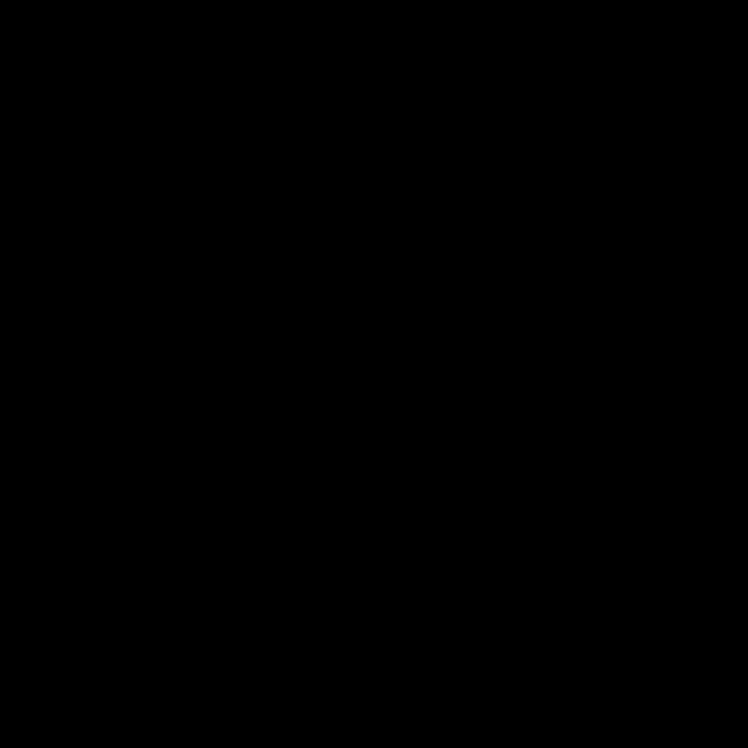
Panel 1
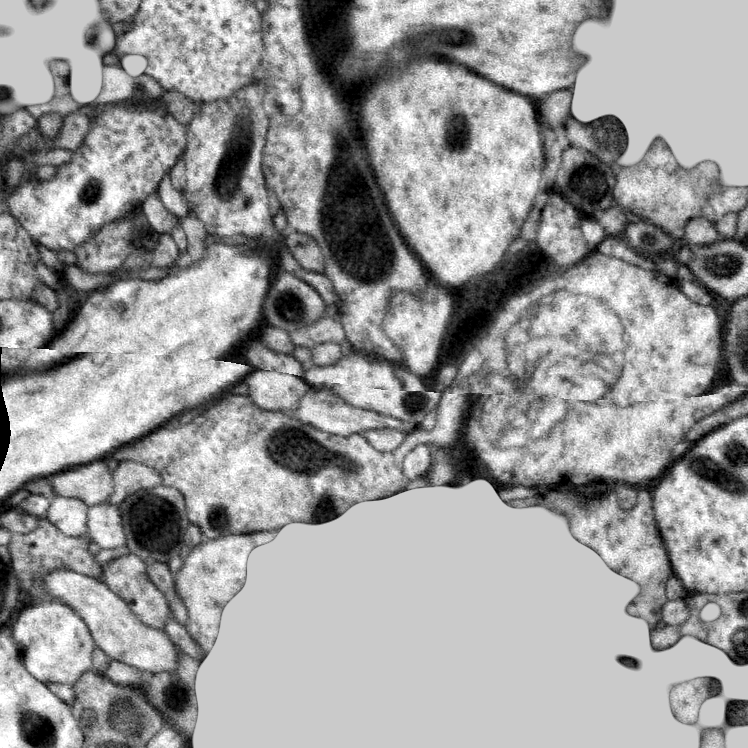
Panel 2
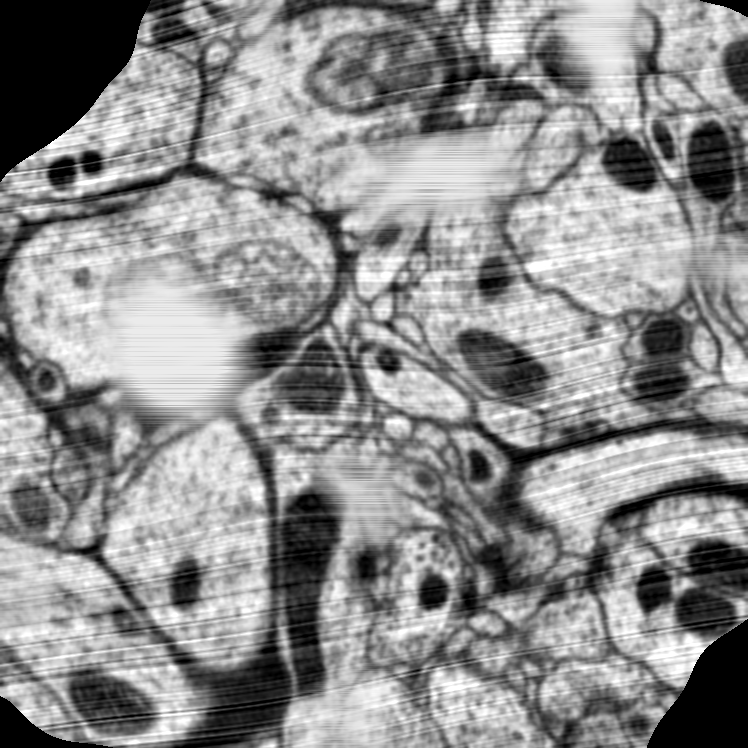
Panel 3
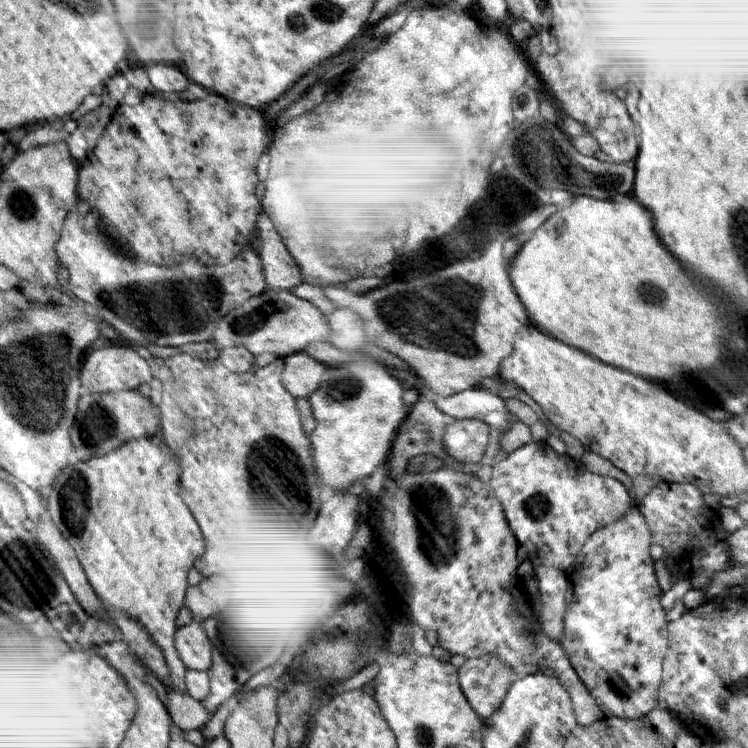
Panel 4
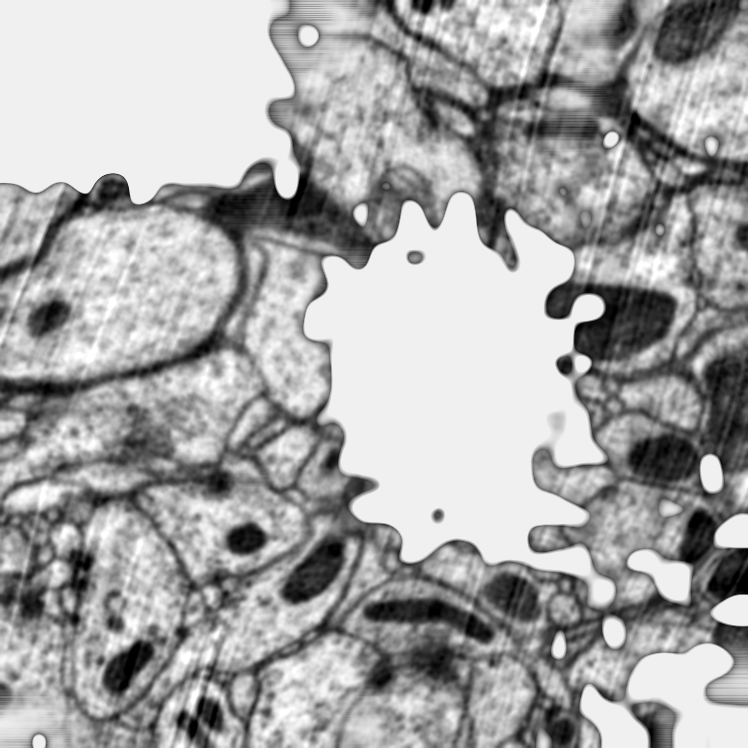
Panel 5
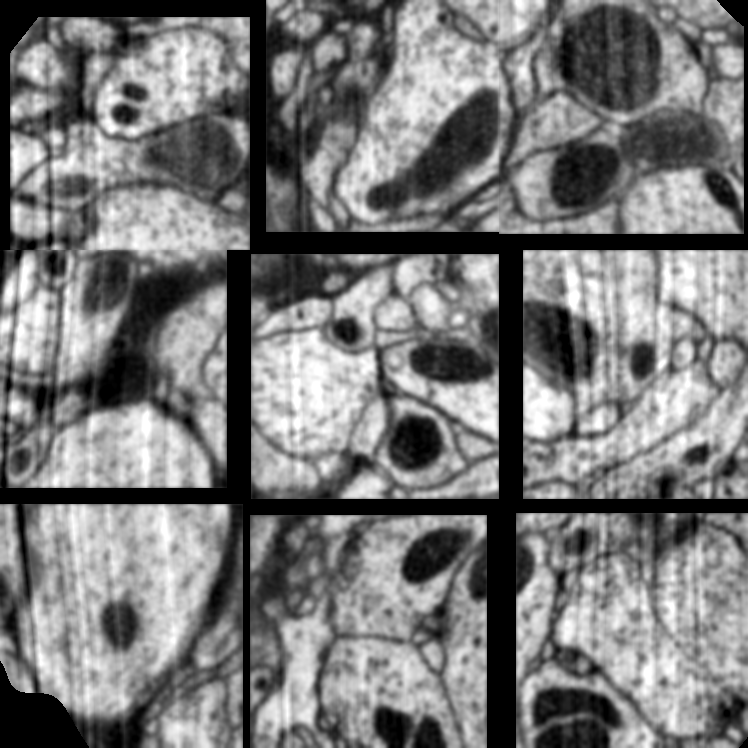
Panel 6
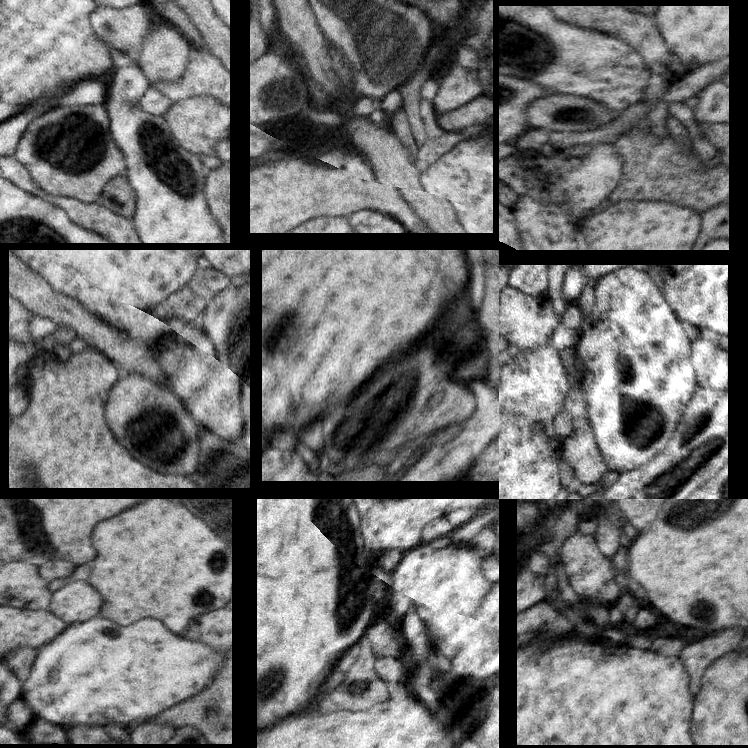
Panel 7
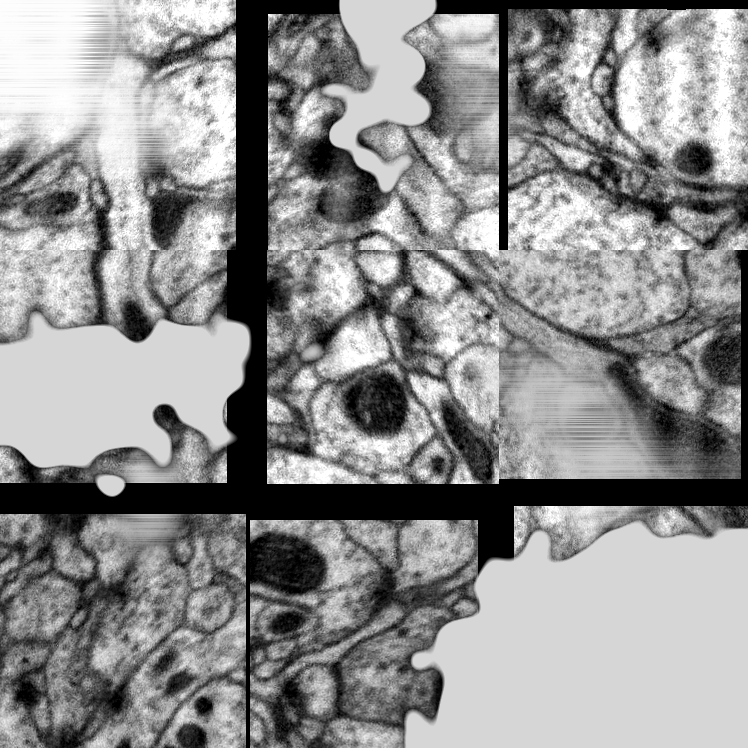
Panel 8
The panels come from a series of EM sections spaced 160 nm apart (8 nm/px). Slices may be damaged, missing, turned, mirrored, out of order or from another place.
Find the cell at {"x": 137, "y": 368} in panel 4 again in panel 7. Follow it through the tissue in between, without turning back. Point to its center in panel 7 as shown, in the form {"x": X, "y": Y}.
{"x": 217, "y": 396}

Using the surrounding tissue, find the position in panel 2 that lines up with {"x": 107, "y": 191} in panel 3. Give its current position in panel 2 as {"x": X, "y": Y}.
{"x": 716, "y": 442}

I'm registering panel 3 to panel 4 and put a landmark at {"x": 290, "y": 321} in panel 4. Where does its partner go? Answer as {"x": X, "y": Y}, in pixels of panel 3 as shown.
{"x": 366, "y": 283}

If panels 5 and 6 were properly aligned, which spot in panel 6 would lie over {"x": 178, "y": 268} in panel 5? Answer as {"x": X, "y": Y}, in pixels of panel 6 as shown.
{"x": 138, "y": 446}

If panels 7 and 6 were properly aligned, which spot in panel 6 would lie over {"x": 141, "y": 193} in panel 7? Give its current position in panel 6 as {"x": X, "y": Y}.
{"x": 488, "y": 415}

